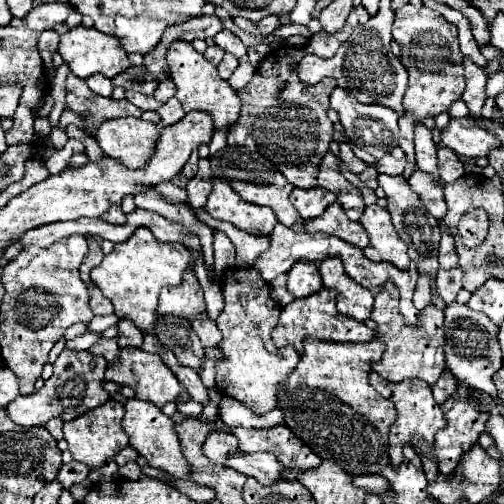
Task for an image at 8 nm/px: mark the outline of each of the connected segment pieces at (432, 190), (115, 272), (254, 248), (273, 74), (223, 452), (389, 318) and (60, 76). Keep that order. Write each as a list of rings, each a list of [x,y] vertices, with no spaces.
[[[417,169],[409,177],[409,185],[419,195],[419,199],[423,201],[427,213],[431,213],[437,219],[445,217],[447,203],[445,203],[445,195],[443,195],[443,185],[439,181],[435,181],[433,175]]]
[[[137,229],[129,241],[117,243],[113,251],[103,257],[101,265],[91,271],[91,281],[95,281],[103,295],[111,299],[119,319],[131,319],[141,331],[151,331],[157,321],[161,287],[179,287],[183,283],[183,273],[189,269],[193,269],[193,255],[183,243],[163,243],[157,241],[149,229]]]
[[[201,209],[199,213],[195,213],[197,219],[201,221],[211,221],[211,225],[215,225],[215,229],[223,231],[231,242],[233,243],[236,251],[236,267],[245,268],[253,266],[255,257],[269,247],[269,239],[266,236],[254,236],[247,235],[239,229],[235,229],[233,225],[227,225],[227,223],[221,223],[221,221],[215,221],[213,217],[207,217],[207,213]]]
[[[359,5],[353,7],[345,27],[337,33],[315,33],[303,47],[281,47],[271,51],[261,65],[257,67],[255,77],[237,91],[241,97],[241,117],[229,129],[227,139],[235,141],[237,145],[245,145],[251,151],[259,151],[267,157],[283,175],[285,179],[301,189],[315,187],[315,179],[319,173],[319,165],[323,155],[329,149],[333,139],[333,123],[327,117],[329,109],[329,95],[337,87],[335,79],[323,79],[315,85],[305,85],[297,77],[297,63],[305,53],[315,53],[323,59],[329,59],[337,53],[339,45],[347,41],[347,37],[359,25],[369,21],[369,13]]]
[[[213,431],[207,435],[207,439],[203,443],[203,455],[211,463],[219,463],[219,465],[225,465],[225,457],[231,453],[237,453],[237,451],[239,451],[237,441],[227,431]]]
[[[387,283],[375,295],[371,319],[377,323],[377,337],[385,341],[387,347],[383,359],[373,365],[373,371],[377,371],[383,379],[393,383],[399,383],[403,379],[423,379],[429,385],[435,385],[445,369],[444,313],[437,307],[427,307],[423,311],[423,321],[419,325],[405,325],[397,309],[397,301],[399,301],[397,289],[391,283]]]
[[[62,64],[61,67],[57,68],[56,74],[51,80],[51,91],[49,91],[49,95],[53,97],[53,109],[51,109],[51,113],[49,113],[49,117],[51,117],[51,123],[53,123],[53,127],[59,123],[59,117],[61,117],[61,113],[63,113],[63,109],[65,109],[65,95],[67,95],[67,87],[65,85],[67,74],[70,73],[70,69],[67,64]]]

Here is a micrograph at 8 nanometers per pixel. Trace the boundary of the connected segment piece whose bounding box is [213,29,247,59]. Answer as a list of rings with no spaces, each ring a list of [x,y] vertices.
[[[227,29],[219,31],[213,39],[215,39],[215,43],[217,43],[225,53],[235,55],[237,59],[243,59],[243,57],[247,55],[247,47],[243,45],[243,41],[241,41],[235,33],[231,33],[231,31],[227,31]]]

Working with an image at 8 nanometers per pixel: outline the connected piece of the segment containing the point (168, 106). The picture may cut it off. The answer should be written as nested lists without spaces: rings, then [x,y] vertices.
[[[171,97],[167,103],[163,103],[163,105],[157,109],[157,113],[159,113],[161,123],[163,123],[165,127],[177,123],[177,121],[183,119],[183,115],[185,115],[185,111],[183,111],[183,107],[181,107],[181,103],[179,103],[177,97]]]

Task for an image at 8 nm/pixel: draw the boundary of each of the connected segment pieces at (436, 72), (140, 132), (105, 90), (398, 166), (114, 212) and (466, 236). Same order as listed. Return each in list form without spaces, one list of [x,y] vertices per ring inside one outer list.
[[[401,7],[401,9],[397,9],[395,11],[395,21],[393,21],[393,39],[401,45],[401,63],[409,73],[409,85],[407,85],[405,99],[403,99],[405,113],[399,117],[399,127],[401,127],[399,147],[405,151],[407,157],[413,157],[413,129],[415,129],[415,123],[423,117],[437,117],[439,113],[447,113],[451,103],[461,99],[461,93],[465,89],[463,53],[459,49],[457,27],[453,23],[449,23],[437,11],[427,9],[427,7]]]
[[[135,117],[107,119],[95,131],[95,139],[103,153],[121,159],[127,167],[145,165],[157,137],[159,131],[155,123]]]
[[[91,75],[91,77],[87,77],[85,81],[87,81],[87,85],[89,85],[91,91],[95,91],[95,93],[99,93],[99,95],[103,95],[103,97],[111,97],[111,93],[113,93],[113,83],[111,83],[111,79],[107,79],[107,77],[103,77],[103,75]]]
[[[385,155],[375,165],[375,169],[379,173],[387,173],[387,175],[401,175],[405,171],[405,167],[407,167],[407,159],[405,157],[403,159],[395,159],[393,155]]]
[[[111,205],[111,209],[103,215],[103,219],[107,223],[113,223],[113,225],[123,225],[125,223],[125,213],[121,211],[121,205]]]
[[[469,209],[459,221],[459,239],[465,247],[481,245],[489,227],[489,217],[483,209]]]

